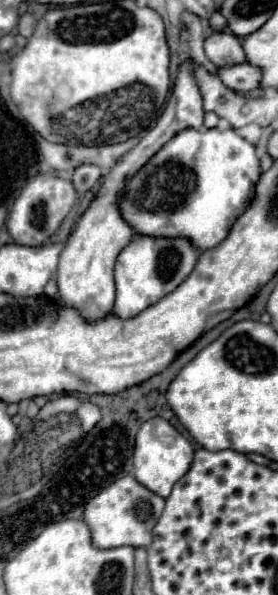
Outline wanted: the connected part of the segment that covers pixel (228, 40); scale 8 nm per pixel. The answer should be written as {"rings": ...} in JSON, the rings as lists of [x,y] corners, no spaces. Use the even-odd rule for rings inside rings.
{"rings":[[[214,31],[204,41],[206,55],[218,67],[230,67],[238,63],[246,63],[246,53],[240,45],[240,39],[228,31]]]}

